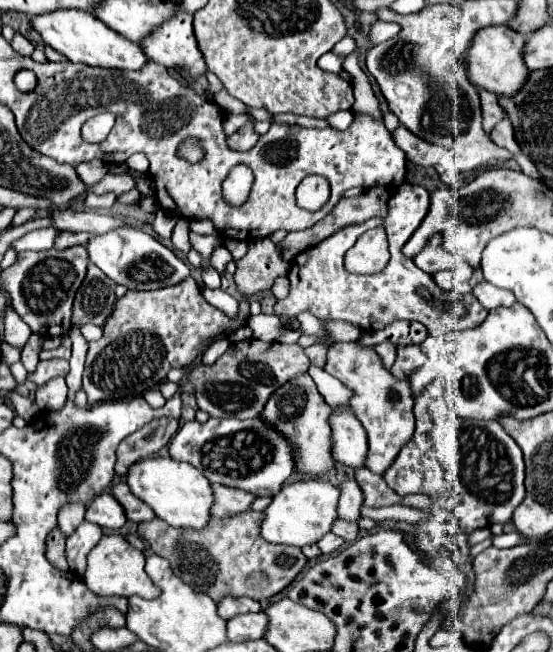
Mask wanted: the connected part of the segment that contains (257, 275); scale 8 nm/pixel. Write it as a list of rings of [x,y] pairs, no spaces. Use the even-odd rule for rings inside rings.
[[[266,237],[250,241],[248,253],[236,261],[236,267],[234,281],[246,299],[252,293],[272,289],[274,281],[288,273],[290,263],[280,257],[276,245]]]

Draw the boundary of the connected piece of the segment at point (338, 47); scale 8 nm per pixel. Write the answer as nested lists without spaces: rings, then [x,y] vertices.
[[[344,37],[342,41],[338,41],[338,43],[334,45],[332,53],[340,55],[340,57],[348,57],[348,55],[350,55],[354,49],[356,49],[356,43],[354,43],[354,39],[352,39],[352,37]]]

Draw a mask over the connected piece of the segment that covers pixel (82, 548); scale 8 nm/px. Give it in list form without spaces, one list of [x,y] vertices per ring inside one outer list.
[[[82,521],[72,535],[66,537],[66,559],[70,565],[70,571],[76,577],[82,577],[86,571],[86,553],[100,541],[102,529],[94,523]]]

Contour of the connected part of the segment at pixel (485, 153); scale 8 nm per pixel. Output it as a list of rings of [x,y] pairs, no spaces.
[[[446,3],[426,5],[414,15],[398,15],[390,9],[378,9],[374,13],[378,19],[394,21],[402,27],[394,39],[388,39],[386,43],[376,45],[366,53],[366,71],[376,79],[390,111],[398,117],[398,121],[408,131],[430,143],[442,147],[454,145],[460,167],[466,167],[462,171],[468,171],[468,167],[476,169],[480,165],[492,165],[510,159],[512,155],[506,149],[498,147],[494,141],[490,141],[490,137],[482,129],[478,89],[470,85],[470,81],[466,81],[466,67],[462,65],[462,51],[458,49],[458,45],[454,75],[442,73],[436,77],[426,59],[426,47],[432,45],[432,35],[456,35],[460,13]]]

